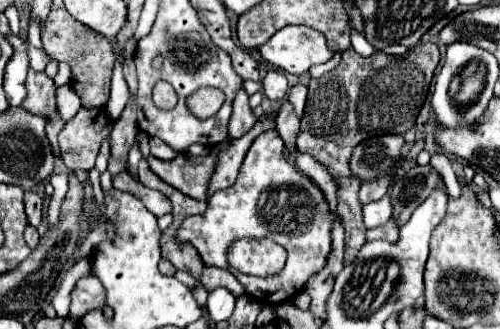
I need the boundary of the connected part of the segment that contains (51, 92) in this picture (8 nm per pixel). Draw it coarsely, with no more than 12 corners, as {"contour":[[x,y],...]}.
{"contour":[[29,69],[21,107],[47,121],[53,155],[65,123],[57,113],[55,85]]}

